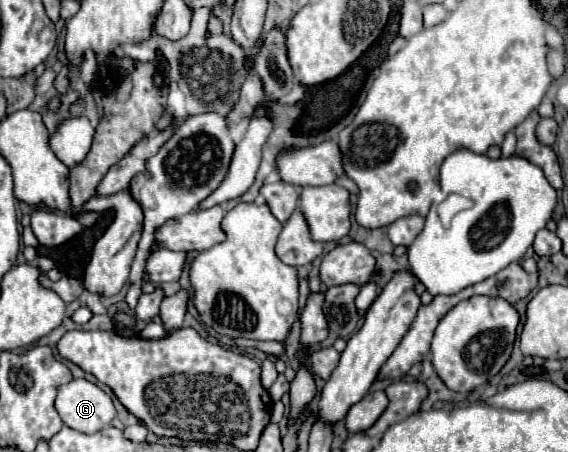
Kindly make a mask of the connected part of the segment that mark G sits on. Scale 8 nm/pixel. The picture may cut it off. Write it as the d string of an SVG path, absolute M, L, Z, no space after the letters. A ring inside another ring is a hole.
M72 380L58 390L56 410L62 422L78 432L94 434L116 416L112 398L88 380Z

